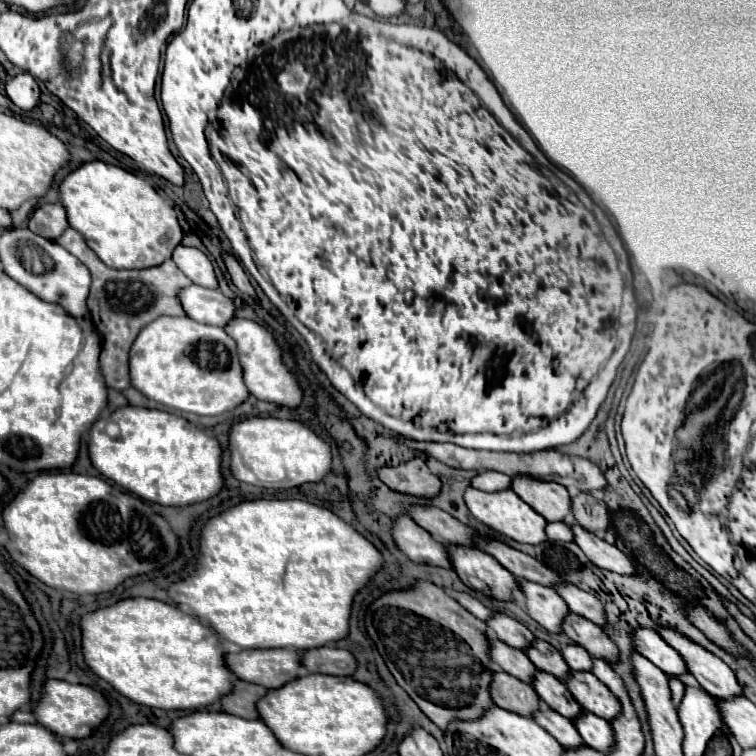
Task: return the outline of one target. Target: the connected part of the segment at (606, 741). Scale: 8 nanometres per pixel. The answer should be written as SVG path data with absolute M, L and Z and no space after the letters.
M579 714L577 718L571 720L573 726L577 726L577 732L581 734L583 742L595 750L609 750L611 744L613 744L613 732L611 732L611 726L607 720L603 718L597 718L595 714Z

